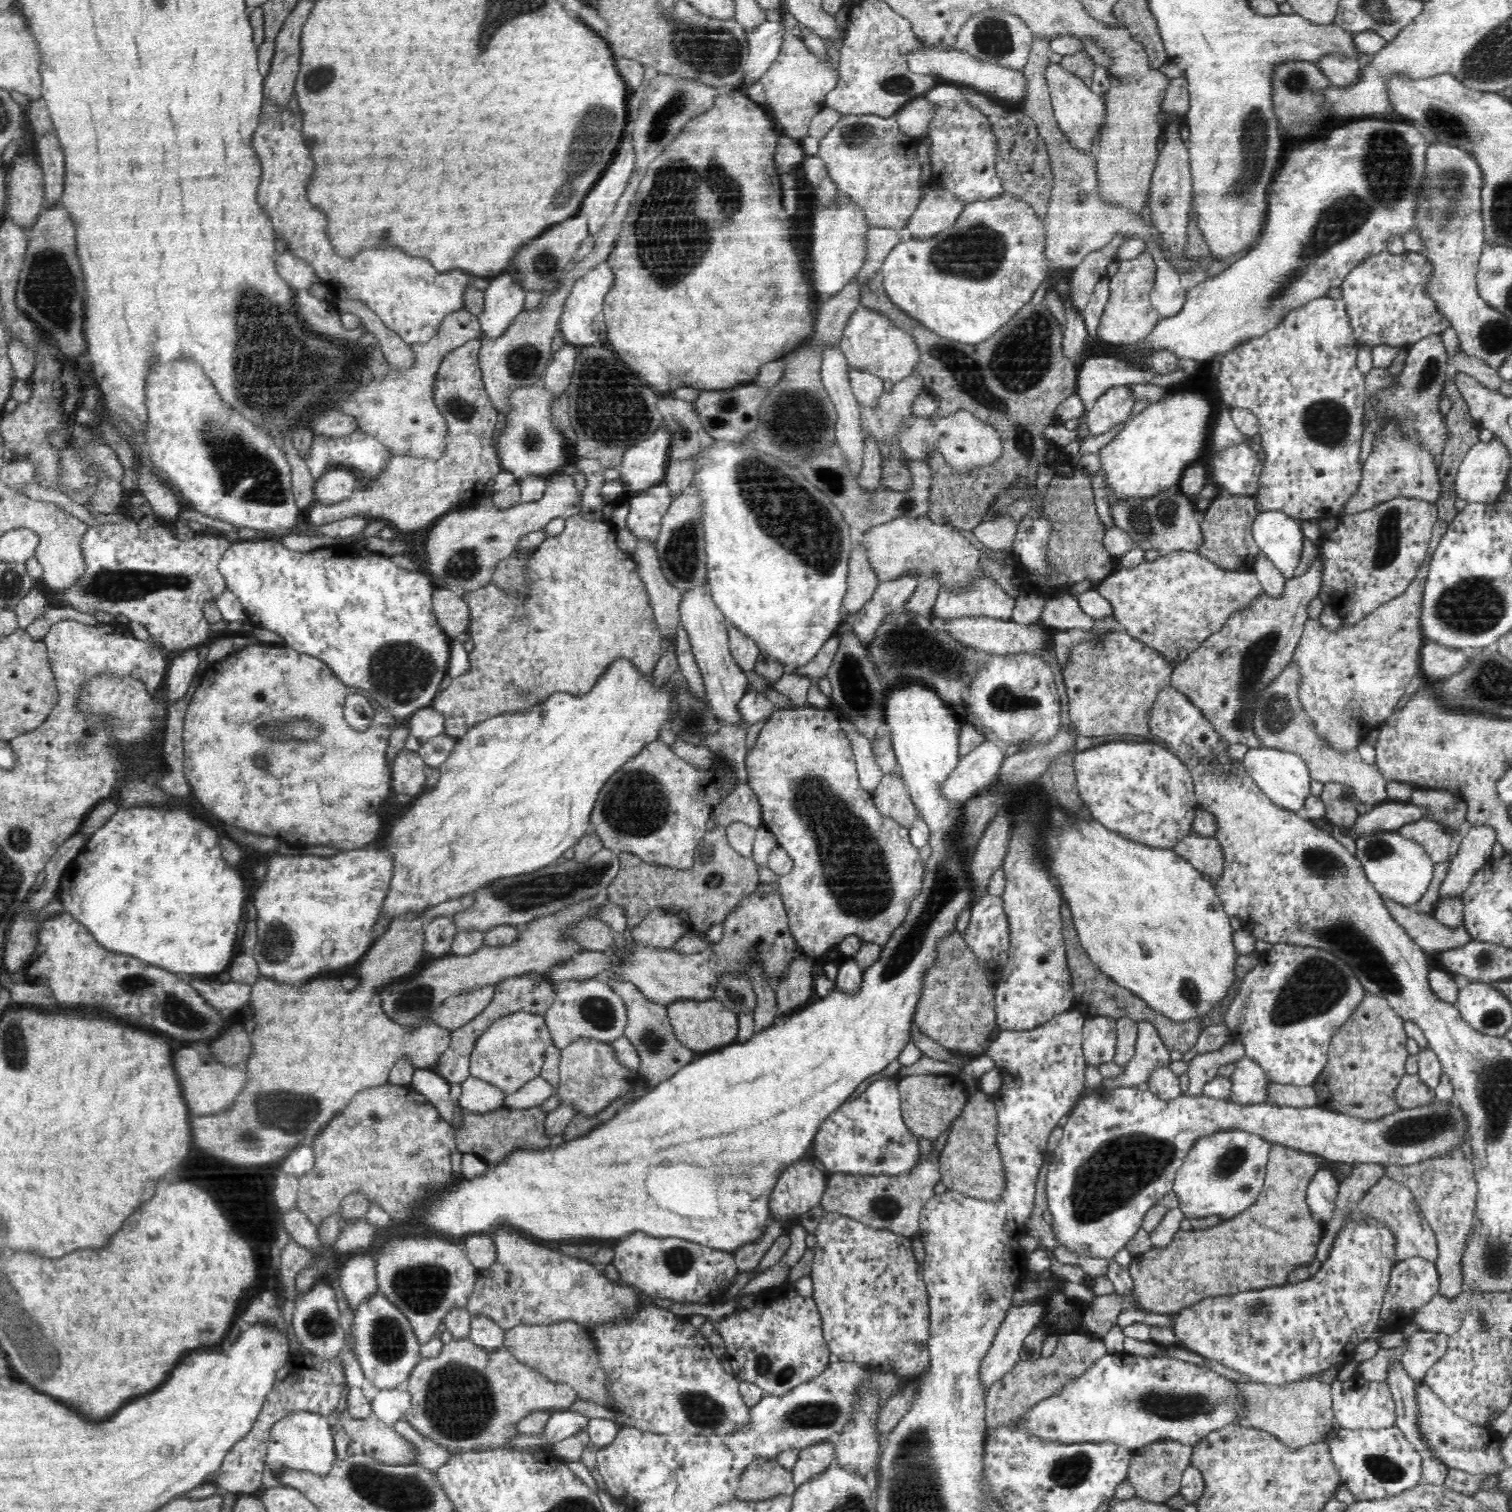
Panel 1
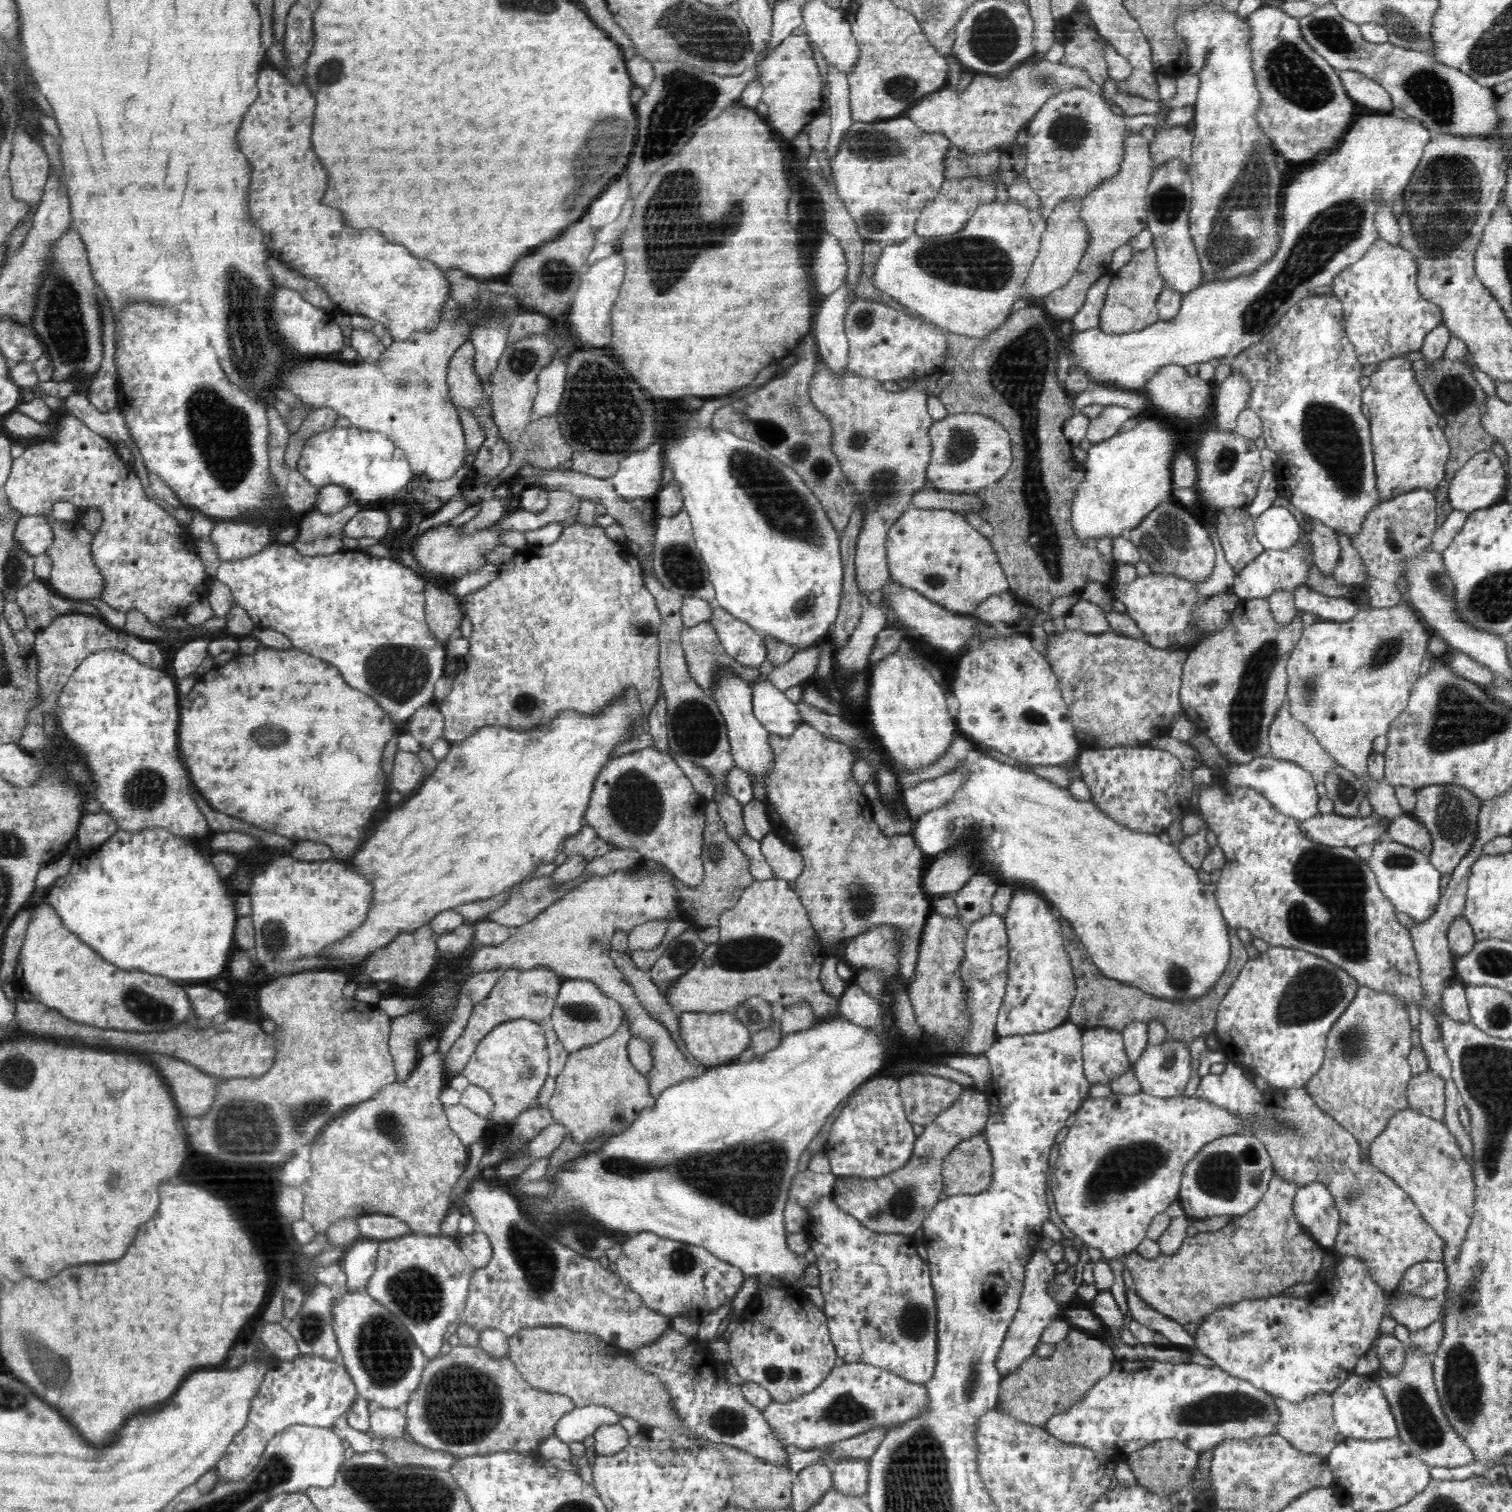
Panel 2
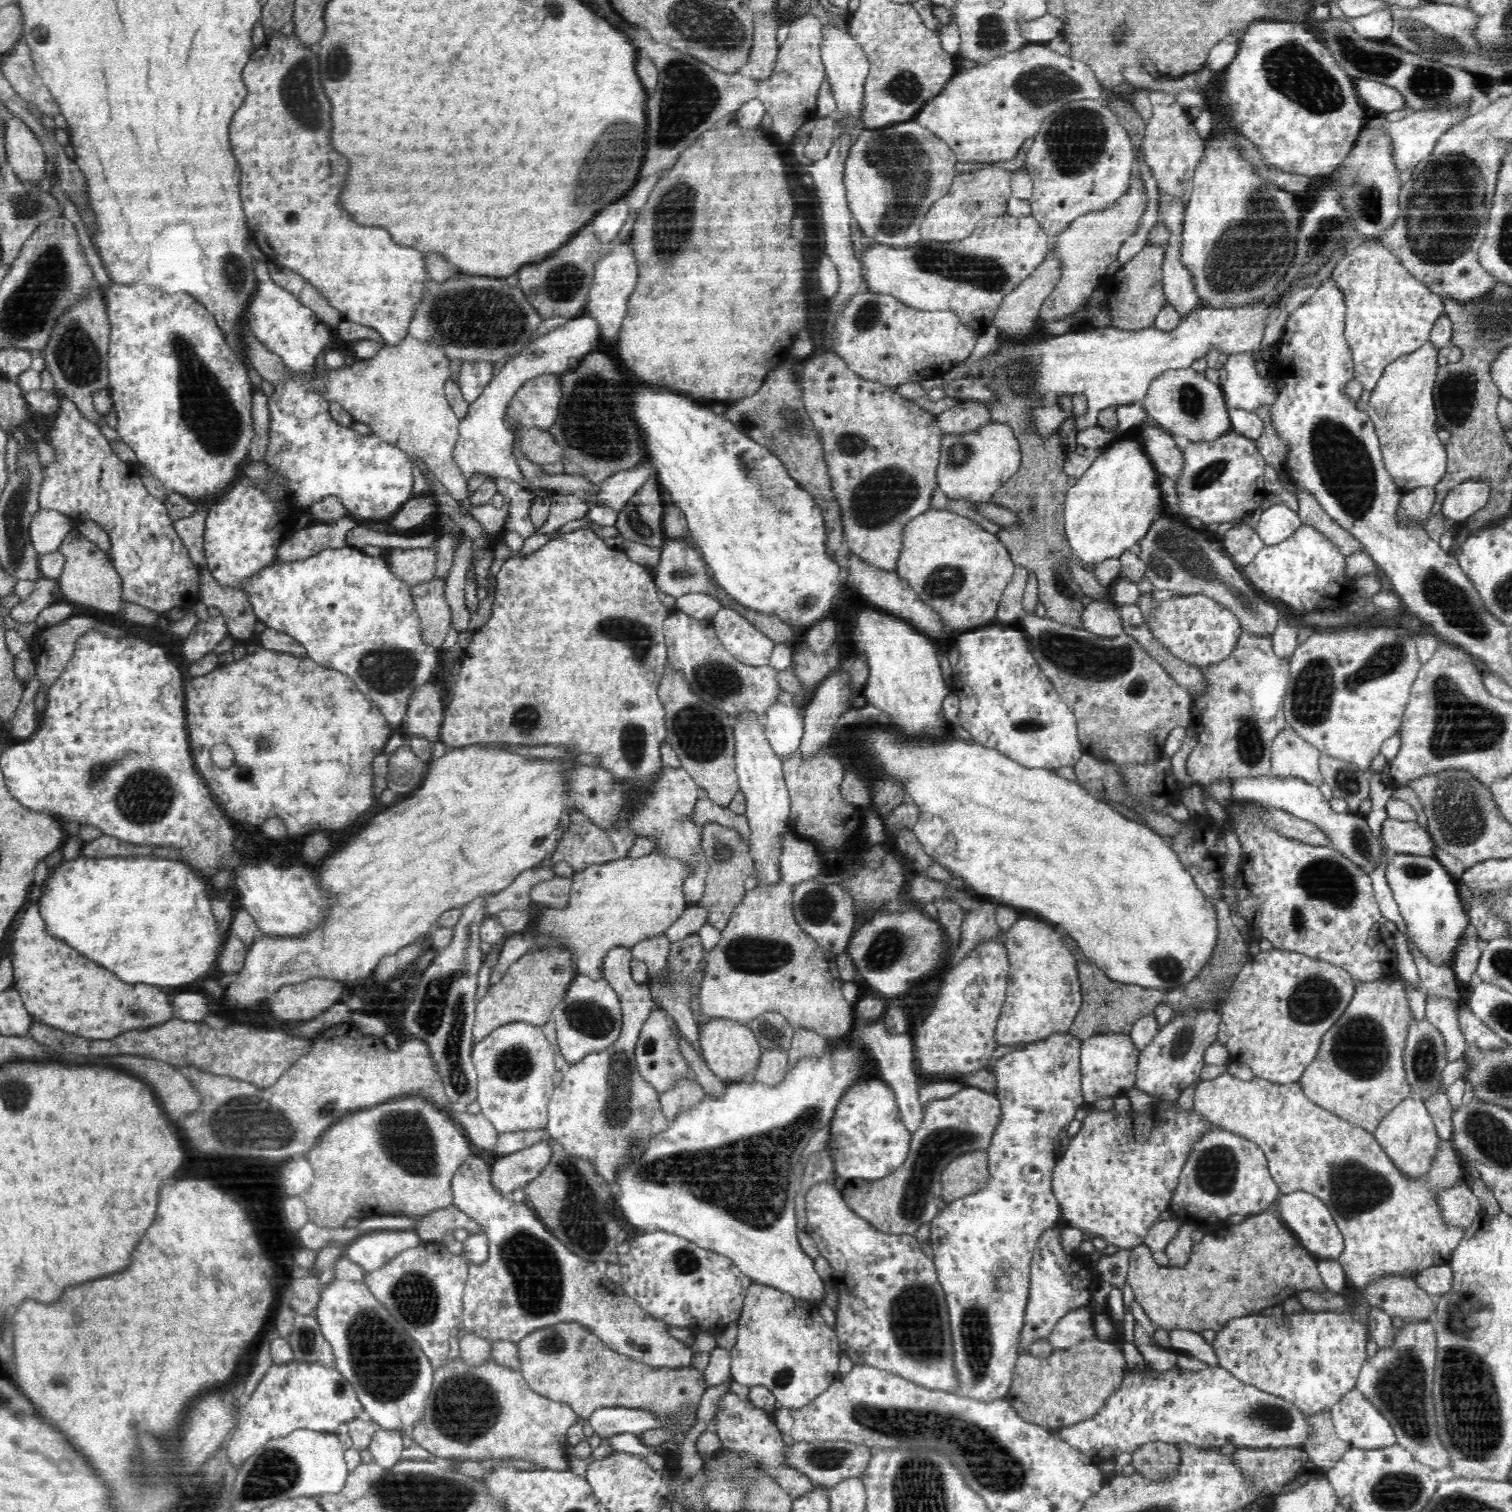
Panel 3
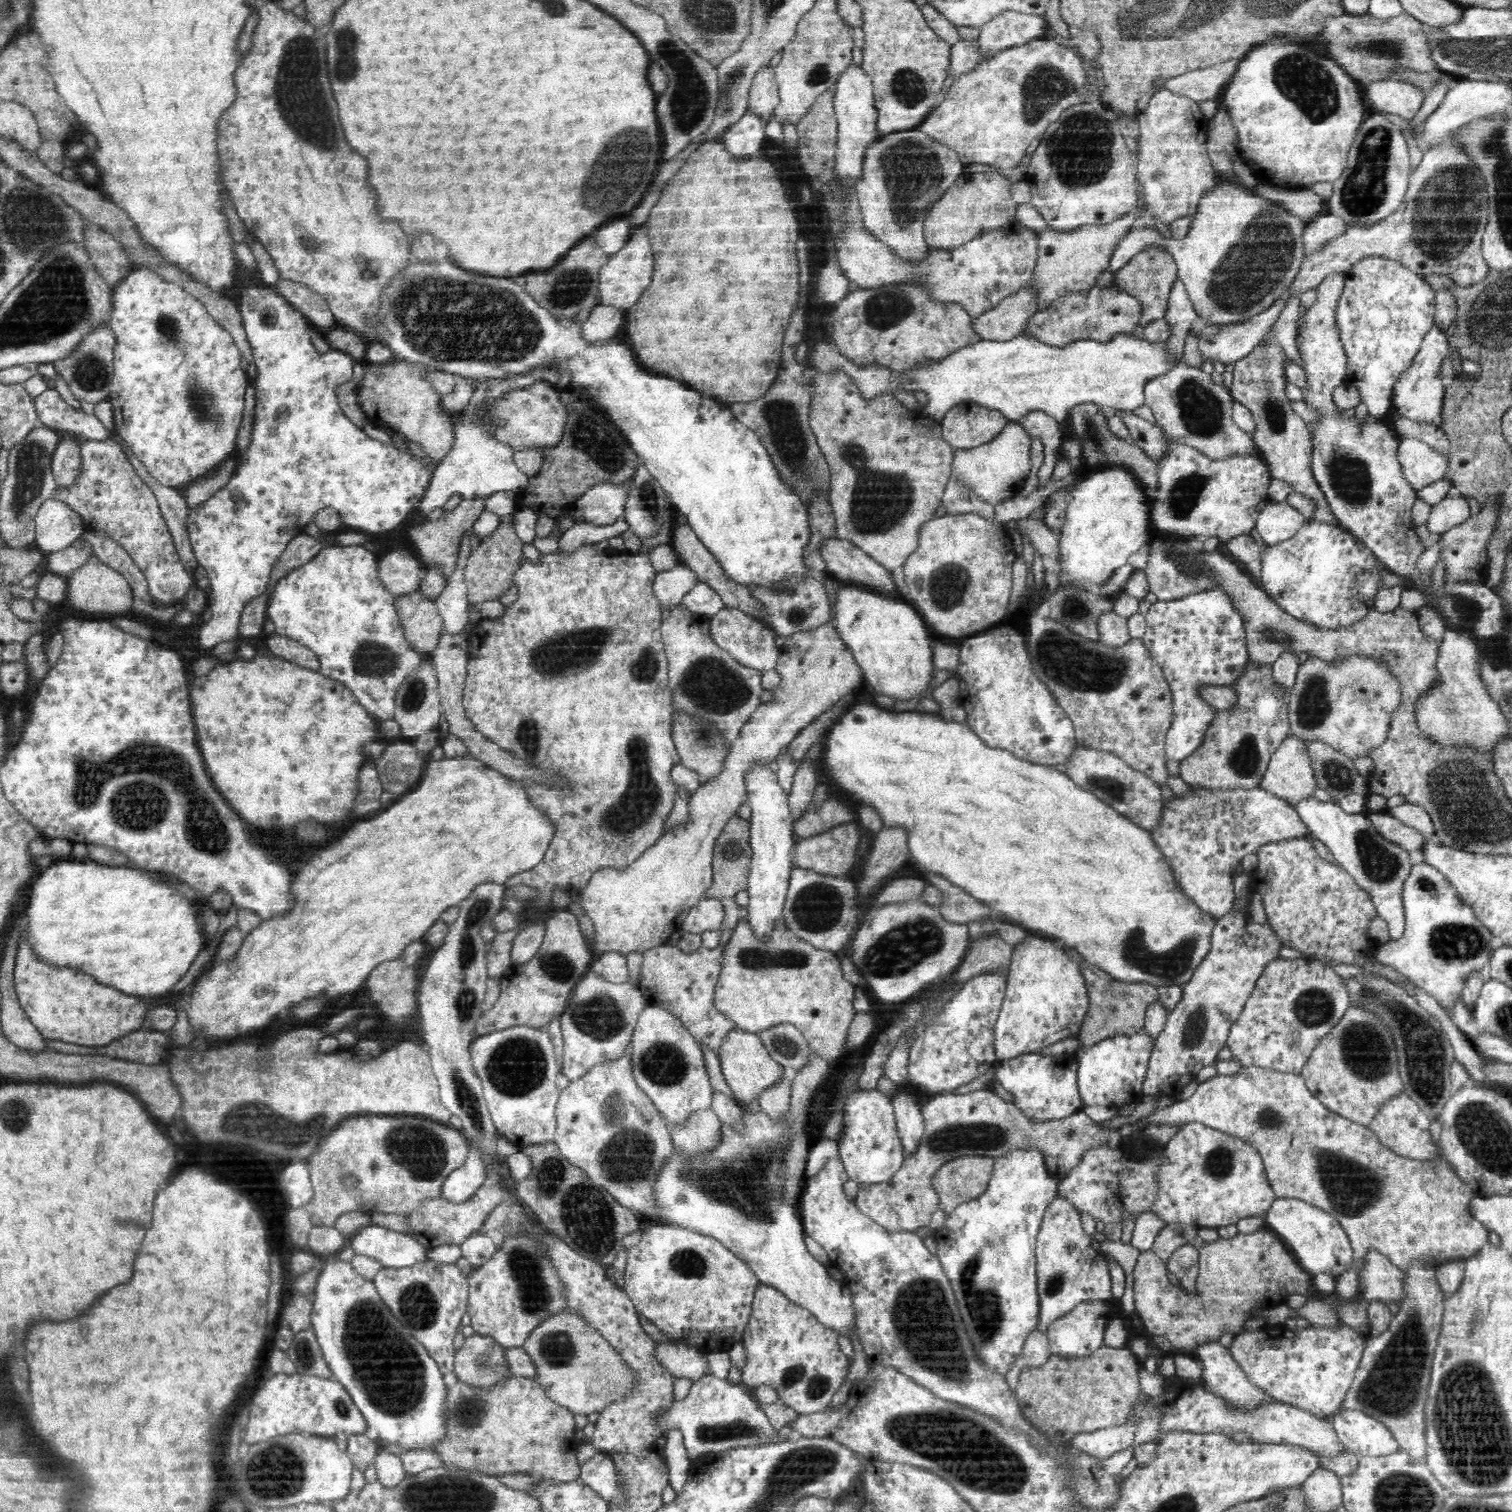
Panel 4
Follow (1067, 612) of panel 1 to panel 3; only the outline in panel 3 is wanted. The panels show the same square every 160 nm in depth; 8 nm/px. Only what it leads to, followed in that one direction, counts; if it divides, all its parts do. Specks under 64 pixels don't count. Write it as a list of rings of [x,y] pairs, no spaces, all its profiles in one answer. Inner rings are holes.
[[[1093,601],[1083,610],[1084,629],[1101,637],[1114,638],[1124,633],[1121,614],[1116,604]]]

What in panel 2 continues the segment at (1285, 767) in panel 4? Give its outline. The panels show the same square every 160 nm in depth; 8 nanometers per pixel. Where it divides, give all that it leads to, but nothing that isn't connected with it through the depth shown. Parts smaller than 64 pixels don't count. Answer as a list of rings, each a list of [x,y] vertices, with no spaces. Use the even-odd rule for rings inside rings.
[[[1287,702],[1275,715],[1275,720],[1271,722],[1267,737],[1271,746],[1270,757],[1282,761],[1286,760],[1289,763],[1298,765],[1300,768],[1304,768],[1313,776],[1316,783],[1323,783],[1326,774],[1339,766],[1336,760],[1333,760],[1320,746],[1318,739],[1312,735],[1312,732],[1308,731],[1304,724],[1294,719]]]

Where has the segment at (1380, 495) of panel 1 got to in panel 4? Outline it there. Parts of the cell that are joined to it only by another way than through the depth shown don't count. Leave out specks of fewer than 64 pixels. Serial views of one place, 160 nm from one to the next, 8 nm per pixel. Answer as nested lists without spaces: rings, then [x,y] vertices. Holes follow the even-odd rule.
[[[1433,324],[1432,328],[1424,335],[1420,350],[1415,356],[1414,366],[1408,367],[1407,371],[1403,372],[1402,378],[1395,384],[1394,406],[1390,408],[1390,411],[1383,418],[1380,418],[1385,424],[1388,424],[1390,429],[1394,430],[1390,424],[1396,418],[1410,418],[1410,420],[1422,424],[1422,422],[1432,422],[1440,414],[1444,400],[1444,388],[1446,387],[1445,379],[1440,377],[1440,366],[1442,366],[1442,361],[1446,358],[1446,354],[1448,354],[1448,339],[1446,333],[1439,326]],[[1405,436],[1399,440],[1398,457],[1404,479],[1418,490],[1443,479],[1449,462],[1427,443]]]

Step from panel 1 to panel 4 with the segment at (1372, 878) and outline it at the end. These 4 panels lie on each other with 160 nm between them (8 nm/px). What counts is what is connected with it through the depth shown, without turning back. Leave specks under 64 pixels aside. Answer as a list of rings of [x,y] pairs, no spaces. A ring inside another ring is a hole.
[[[1426,863],[1414,864],[1403,884],[1405,932],[1393,944],[1380,944],[1375,959],[1392,966],[1420,989],[1426,990],[1445,1010],[1452,1010],[1462,998],[1463,988],[1472,973],[1487,970],[1491,963],[1489,928],[1480,922],[1473,908],[1459,896],[1452,883]]]

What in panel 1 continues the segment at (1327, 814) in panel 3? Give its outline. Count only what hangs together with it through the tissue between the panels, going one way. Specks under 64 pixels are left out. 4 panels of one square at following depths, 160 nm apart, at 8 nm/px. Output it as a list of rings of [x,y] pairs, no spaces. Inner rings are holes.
[[[1264,746],[1249,748],[1242,762],[1249,777],[1260,787],[1260,790],[1272,799],[1272,803],[1289,811],[1300,810],[1307,796],[1310,796],[1312,777],[1307,765],[1300,755],[1284,752],[1277,748]]]

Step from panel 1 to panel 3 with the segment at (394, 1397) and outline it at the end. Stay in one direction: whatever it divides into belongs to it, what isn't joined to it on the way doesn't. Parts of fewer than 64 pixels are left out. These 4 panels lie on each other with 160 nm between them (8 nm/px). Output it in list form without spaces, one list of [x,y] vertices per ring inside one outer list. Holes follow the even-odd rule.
[[[382,1427],[373,1434],[369,1452],[374,1461],[385,1470],[392,1470],[402,1459],[403,1447],[402,1431],[386,1431]]]

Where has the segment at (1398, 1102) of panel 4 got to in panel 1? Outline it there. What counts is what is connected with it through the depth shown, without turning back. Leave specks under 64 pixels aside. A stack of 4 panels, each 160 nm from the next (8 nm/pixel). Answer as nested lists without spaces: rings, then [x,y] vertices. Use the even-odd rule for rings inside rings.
[[[1459,1148],[1440,1157],[1429,1157],[1414,1164],[1381,1164],[1385,1175],[1408,1187],[1425,1219],[1435,1232],[1438,1246],[1436,1263],[1440,1277],[1439,1293],[1454,1298],[1462,1292],[1462,1260],[1467,1249],[1471,1228],[1475,1224],[1476,1196],[1478,1194],[1472,1160],[1466,1159]],[[1419,1330],[1406,1338],[1406,1352],[1401,1358],[1401,1365],[1405,1368],[1410,1378],[1415,1381],[1423,1379],[1429,1368],[1447,1350],[1448,1337],[1441,1332]]]

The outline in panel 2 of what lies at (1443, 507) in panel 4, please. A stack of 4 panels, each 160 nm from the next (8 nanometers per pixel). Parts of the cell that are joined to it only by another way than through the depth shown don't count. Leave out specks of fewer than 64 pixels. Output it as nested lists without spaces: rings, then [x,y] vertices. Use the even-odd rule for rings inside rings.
[[[1482,451],[1472,456],[1454,475],[1448,489],[1448,502],[1452,510],[1462,510],[1467,514],[1476,512],[1503,501],[1507,488],[1507,471],[1494,451]]]

